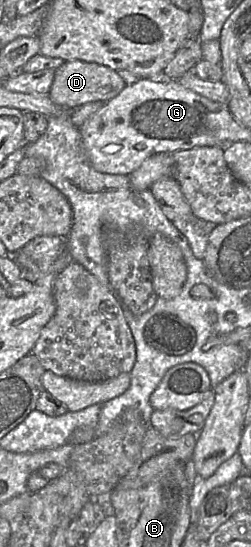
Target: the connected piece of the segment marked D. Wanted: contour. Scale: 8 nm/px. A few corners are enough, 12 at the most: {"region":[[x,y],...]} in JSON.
{"region":[[67,61],[49,96],[61,109],[107,102],[127,84],[117,71]]}

